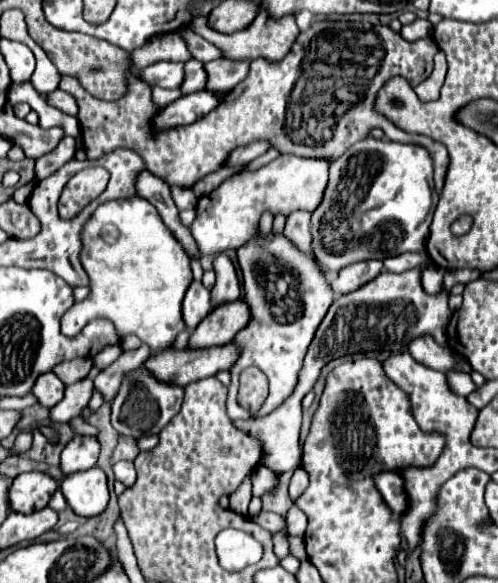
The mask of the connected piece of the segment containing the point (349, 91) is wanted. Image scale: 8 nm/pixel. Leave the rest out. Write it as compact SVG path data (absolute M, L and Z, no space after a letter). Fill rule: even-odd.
M318 21L312 23L308 31L302 31L302 39L296 39L294 49L296 51L290 51L290 55L278 63L254 59L248 77L228 93L220 107L186 127L176 127L170 131L152 131L152 119L160 107L152 101L150 85L134 77L128 83L128 93L118 101L102 101L92 97L78 83L78 79L68 75L62 77L60 89L74 95L78 101L78 121L88 159L98 159L118 147L128 147L138 151L148 171L164 179L168 185L190 189L208 173L222 169L230 151L256 139L268 139L280 149L280 153L294 153L298 157L324 157L334 161L356 141L362 141L370 129L380 127L392 141L424 145L430 151L434 159L436 191L442 193L442 181L448 171L446 147L426 135L386 131L390 121L374 109L376 93L388 79L404 77L410 87L416 87L432 73L432 59L438 53L438 47L430 37L408 43L400 33L386 25Z

